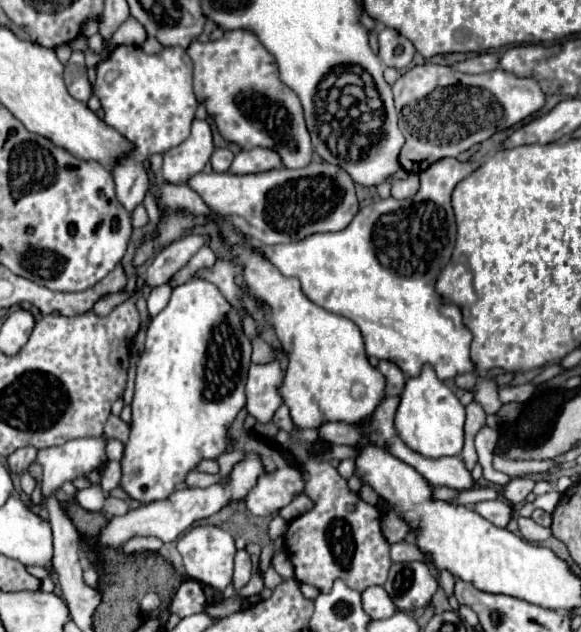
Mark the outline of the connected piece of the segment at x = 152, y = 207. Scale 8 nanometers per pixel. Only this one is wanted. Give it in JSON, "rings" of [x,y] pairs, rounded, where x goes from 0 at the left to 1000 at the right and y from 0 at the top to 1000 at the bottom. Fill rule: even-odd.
{"rings":[[[253,305],[253,312],[250,312],[246,324],[250,324],[253,337],[256,337],[256,347],[260,347],[260,353],[263,353],[263,356],[270,356],[270,353],[274,353],[274,343],[277,343],[277,331],[274,331],[270,318],[267,318],[267,315],[263,315],[263,312]]]}

